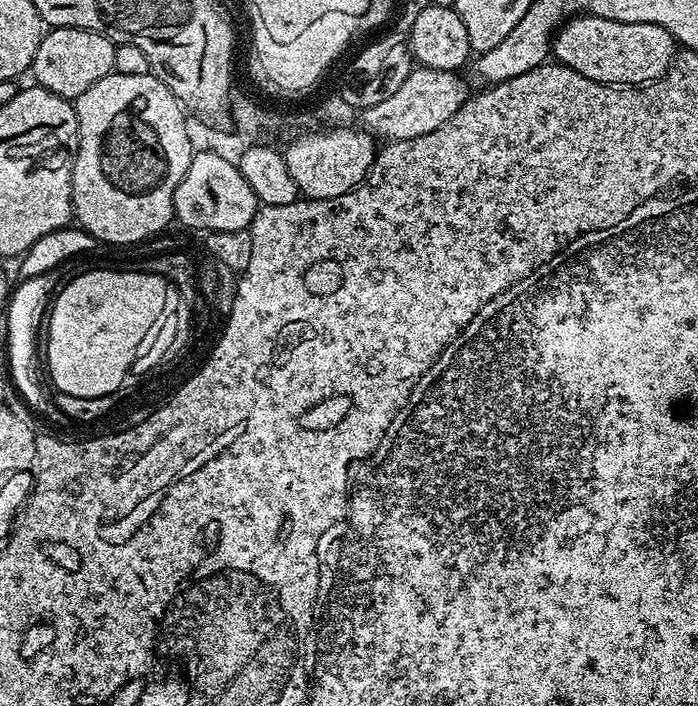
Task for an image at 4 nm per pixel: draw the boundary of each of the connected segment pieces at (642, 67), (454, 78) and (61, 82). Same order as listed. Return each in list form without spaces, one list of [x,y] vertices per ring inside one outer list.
[[[577,14],[556,33],[550,52],[559,63],[594,82],[643,86],[665,76],[678,55],[678,45],[662,26],[650,22],[614,22],[610,18]]]
[[[413,67],[406,82],[402,82],[402,86],[398,86],[398,90],[394,90],[394,94],[386,98],[386,102],[378,102],[378,106],[363,109],[363,127],[373,137],[385,136],[383,139],[388,142],[418,138],[422,134],[430,134],[430,130],[438,130],[442,122],[458,114],[458,110],[470,95],[468,84],[460,75],[459,71],[447,72],[433,68]]]
[[[49,27],[38,42],[30,76],[36,79],[33,81],[39,87],[58,94],[63,100],[75,102],[79,96],[86,94],[86,90],[90,90],[90,86],[94,86],[94,82],[98,82],[98,78],[106,78],[113,72],[115,53],[116,44],[103,32]]]

